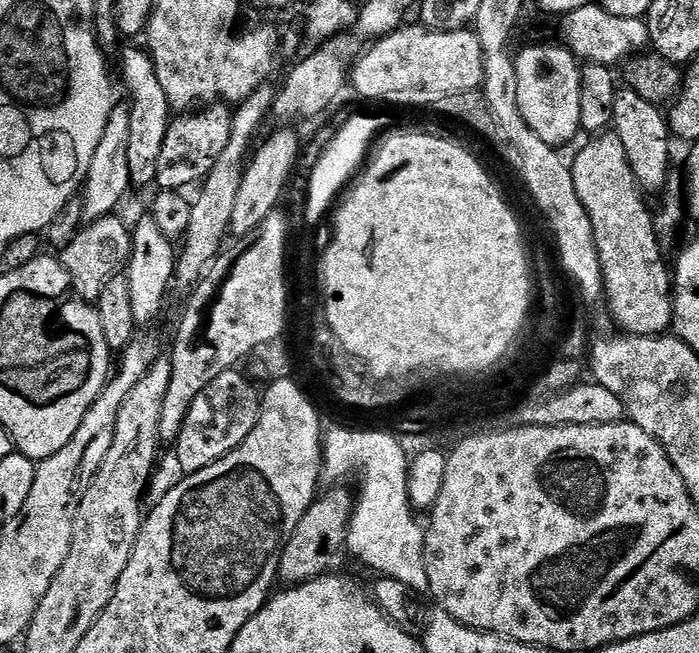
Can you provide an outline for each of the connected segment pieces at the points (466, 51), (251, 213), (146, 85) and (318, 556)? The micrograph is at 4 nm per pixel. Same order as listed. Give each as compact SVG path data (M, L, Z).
M408 22L390 34L373 40L363 49L362 55L352 67L351 87L368 100L381 100L384 104L420 104L424 96L443 98L457 92L472 92L484 83L484 45L471 27L453 32L438 28L425 28L419 22Z
M280 126L261 148L259 145L255 149L254 155L249 159L238 190L238 198L234 198L230 229L233 237L251 237L256 229L262 226L262 222L266 222L266 218L270 218L270 214L281 207L280 199L284 196L284 187L287 186L288 179L296 168L296 159L300 156L300 136L292 128L295 127Z
M143 47L128 48L120 60L120 68L124 71L124 84L132 95L132 104L128 108L130 114L130 178L137 189L144 190L147 184L156 184L158 174L158 157L162 154L162 142L166 142L166 130L174 113L168 105L166 90L162 90L162 82L158 82L156 67L151 55Z
M332 486L328 493L321 495L302 514L302 522L294 526L286 546L282 550L280 570L278 573L285 585L304 584L325 575L328 568L340 556L340 551L345 551L348 543L348 530L352 522L354 496L344 489L344 486Z

